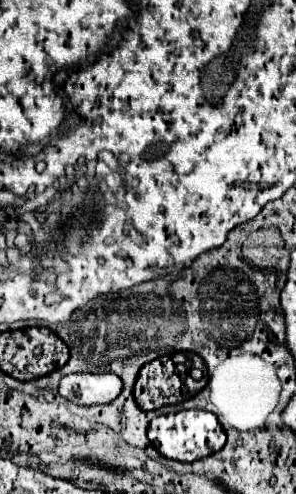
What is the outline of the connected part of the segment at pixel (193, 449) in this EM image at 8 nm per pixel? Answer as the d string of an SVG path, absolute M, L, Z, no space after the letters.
M190 409L190 411L180 411L176 415L166 415L166 417L162 415L152 419L148 427L148 439L168 459L198 461L206 455L220 451L226 443L226 433L212 413L202 409Z

